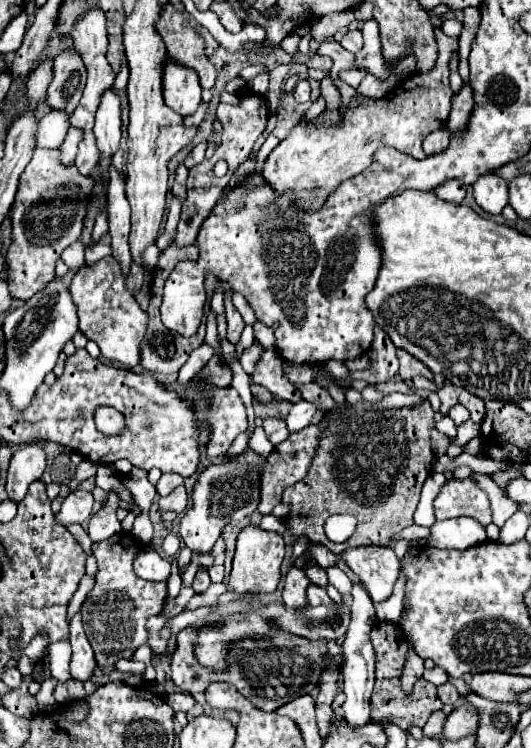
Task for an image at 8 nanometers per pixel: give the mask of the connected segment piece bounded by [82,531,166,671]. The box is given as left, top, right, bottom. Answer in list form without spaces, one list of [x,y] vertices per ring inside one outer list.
[[[120,531],[110,539],[92,545],[94,557],[98,561],[98,575],[92,591],[82,605],[82,623],[86,637],[94,649],[98,667],[104,671],[112,671],[114,663],[120,659],[132,659],[134,651],[148,639],[144,627],[146,619],[158,615],[166,603],[166,583],[144,581],[136,577],[132,569],[132,561],[140,547],[142,543],[136,541],[130,531]]]

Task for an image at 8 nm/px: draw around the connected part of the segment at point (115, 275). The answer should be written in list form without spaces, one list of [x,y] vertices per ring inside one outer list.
[[[102,257],[94,265],[84,265],[78,269],[70,283],[70,293],[78,305],[80,331],[100,347],[102,357],[108,361],[134,367],[140,363],[140,341],[146,333],[148,315],[140,309],[136,299],[126,289],[126,279],[114,257]]]

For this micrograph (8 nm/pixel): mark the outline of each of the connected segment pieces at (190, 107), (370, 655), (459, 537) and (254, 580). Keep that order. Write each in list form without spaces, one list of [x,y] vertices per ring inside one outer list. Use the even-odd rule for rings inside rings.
[[[170,55],[164,59],[164,77],[162,77],[162,95],[164,103],[180,113],[182,117],[192,115],[202,103],[202,87],[194,69],[178,65]]]
[[[354,583],[354,587],[352,587],[352,621],[346,631],[346,641],[342,645],[344,647],[342,677],[344,677],[344,695],[346,695],[342,709],[344,709],[344,719],[348,721],[348,725],[354,725],[354,729],[370,723],[370,695],[372,695],[372,687],[374,687],[374,661],[376,661],[376,655],[374,655],[372,643],[370,643],[370,631],[374,627],[374,619],[376,619],[376,609],[374,609],[374,603],[372,603],[368,591],[362,585]]]
[[[458,517],[448,521],[436,521],[430,527],[426,547],[468,549],[480,541],[486,541],[486,529],[472,517]]]
[[[248,525],[240,531],[236,541],[236,553],[232,561],[230,579],[226,583],[230,597],[240,597],[244,593],[272,593],[276,591],[282,577],[282,561],[284,561],[286,545],[280,533],[264,531],[260,527]]]

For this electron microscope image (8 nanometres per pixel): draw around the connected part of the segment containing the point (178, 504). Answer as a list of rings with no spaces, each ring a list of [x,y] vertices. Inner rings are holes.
[[[180,485],[176,487],[168,497],[160,497],[160,509],[162,511],[174,511],[174,513],[182,513],[188,507],[188,493],[186,487]]]

